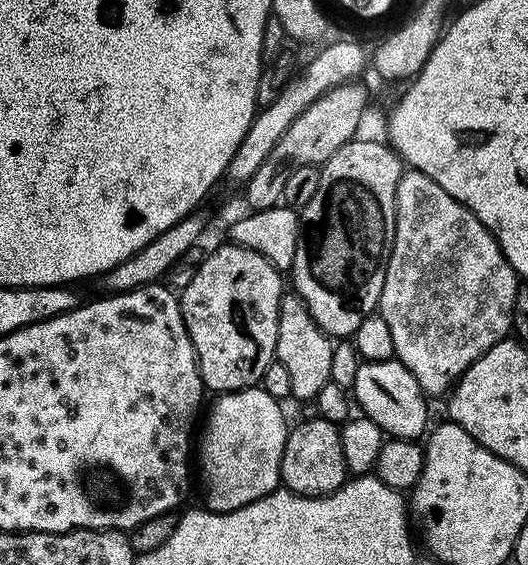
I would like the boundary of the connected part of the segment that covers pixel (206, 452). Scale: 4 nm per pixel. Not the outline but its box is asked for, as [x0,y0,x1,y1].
[197,387,289,513]

